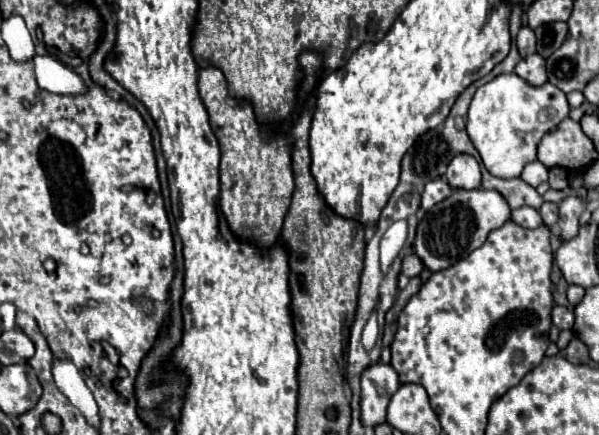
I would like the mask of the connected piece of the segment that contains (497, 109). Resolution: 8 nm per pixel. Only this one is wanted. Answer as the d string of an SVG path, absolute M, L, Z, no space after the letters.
M504 73L482 85L468 111L468 135L478 149L484 167L502 179L520 177L526 163L536 161L536 147L540 139L556 127L564 117L568 117L566 93L552 83L540 87L530 85L516 73Z

